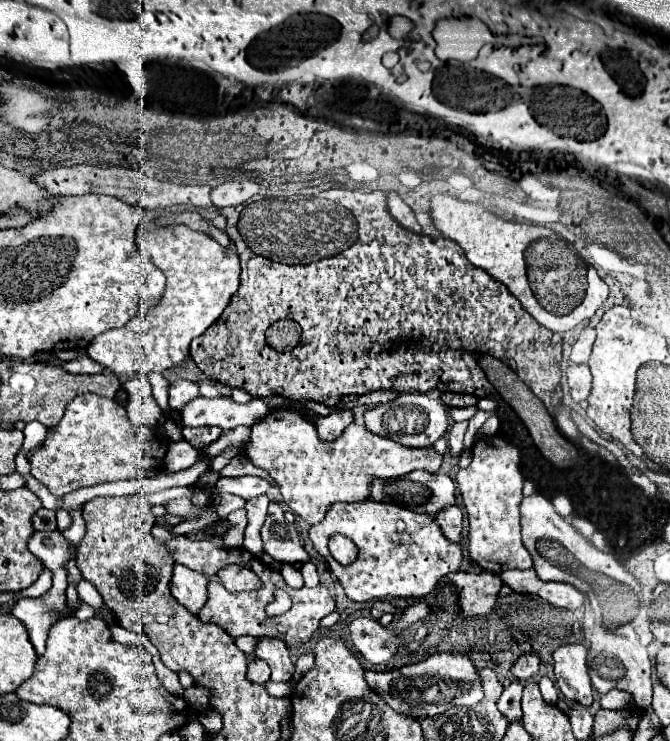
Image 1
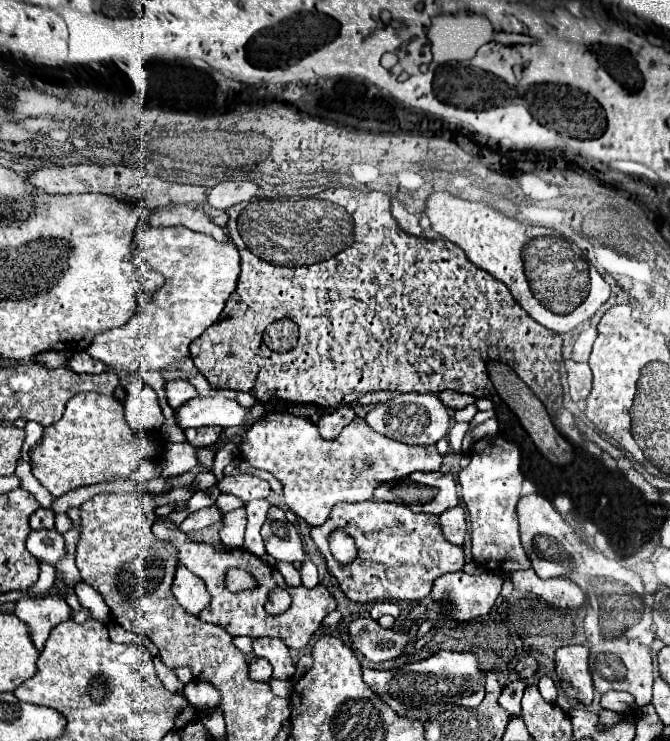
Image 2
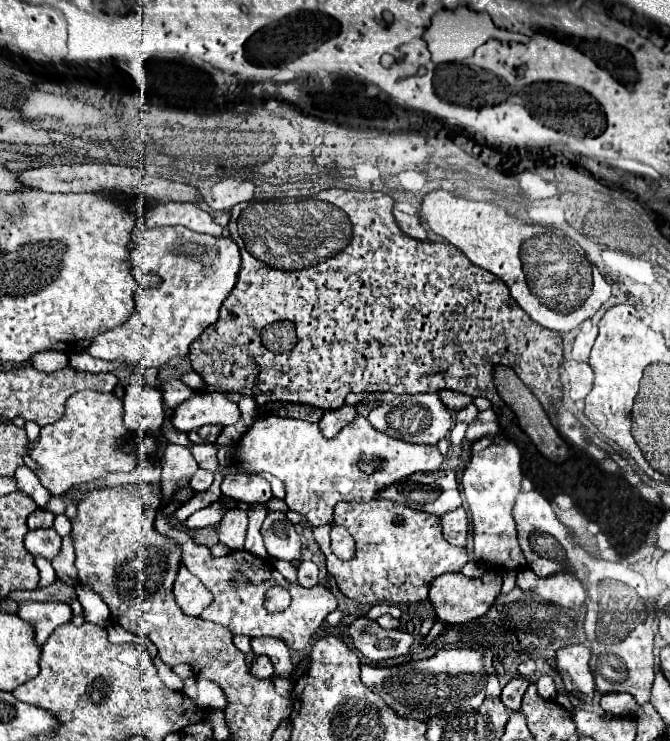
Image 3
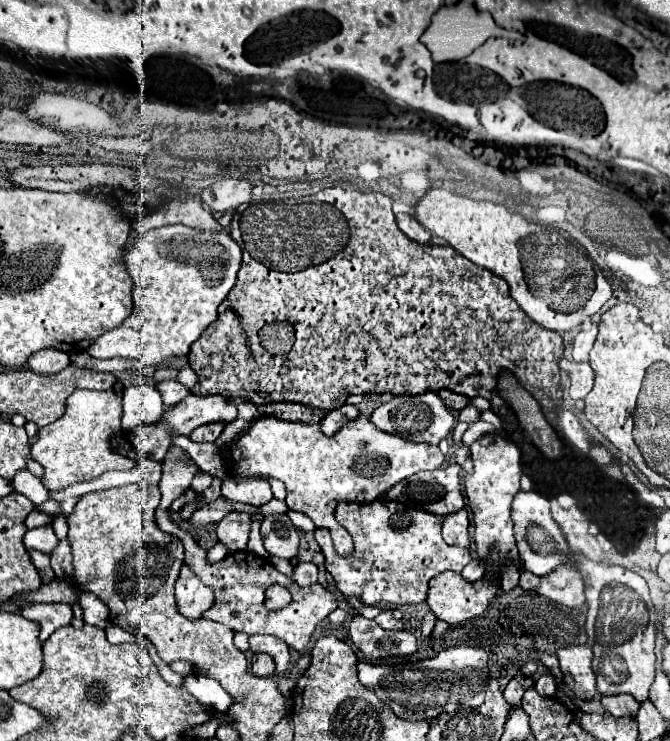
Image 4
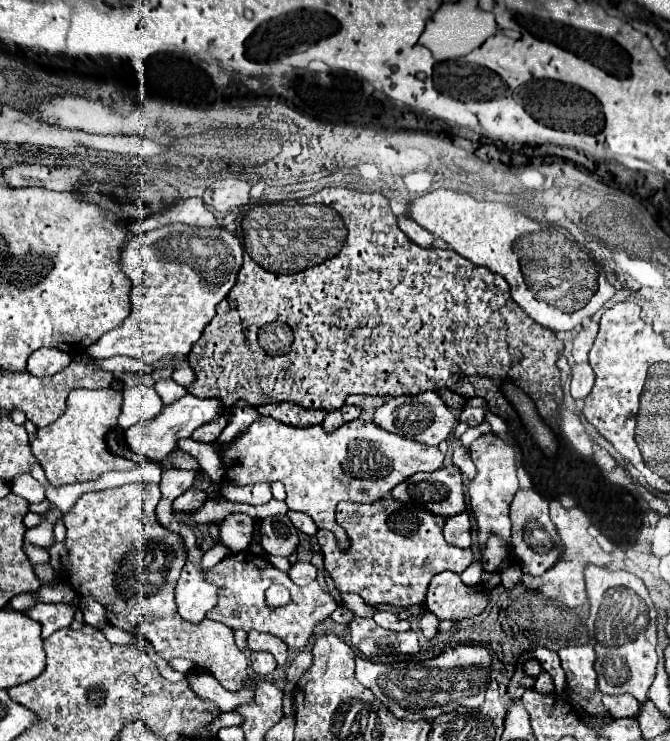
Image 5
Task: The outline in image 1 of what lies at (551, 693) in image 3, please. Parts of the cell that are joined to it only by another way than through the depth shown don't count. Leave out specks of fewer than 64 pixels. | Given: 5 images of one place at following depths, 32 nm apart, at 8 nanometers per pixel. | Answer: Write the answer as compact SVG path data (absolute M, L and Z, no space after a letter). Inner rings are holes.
M542 678L538 682L538 686L540 686L540 692L542 692L542 696L544 696L544 700L548 704L556 704L558 702L558 690L556 690L556 686L554 686L554 682L550 678Z

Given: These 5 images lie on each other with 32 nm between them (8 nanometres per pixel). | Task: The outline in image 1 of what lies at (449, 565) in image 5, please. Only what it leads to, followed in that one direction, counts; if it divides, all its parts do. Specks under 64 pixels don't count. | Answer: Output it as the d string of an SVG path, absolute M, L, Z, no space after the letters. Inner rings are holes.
M338 502L328 510L326 518L320 524L310 528L310 540L328 562L334 576L340 580L346 596L354 602L394 598L422 600L432 594L442 576L456 572L462 566L460 546L444 538L440 526L436 524L436 516L418 514L388 502ZM396 520L402 520L406 524L402 532L396 530ZM332 534L344 534L354 540L354 544L358 546L358 558L352 564L342 566L332 558L328 550L328 538Z

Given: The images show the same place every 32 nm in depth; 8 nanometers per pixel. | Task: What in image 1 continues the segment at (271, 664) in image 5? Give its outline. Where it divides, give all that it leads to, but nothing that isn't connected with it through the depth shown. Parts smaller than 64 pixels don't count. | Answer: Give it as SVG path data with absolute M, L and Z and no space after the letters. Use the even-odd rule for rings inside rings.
M252 658L248 662L248 680L256 682L256 684L264 684L270 680L270 668L268 664L264 664L264 660L260 658Z

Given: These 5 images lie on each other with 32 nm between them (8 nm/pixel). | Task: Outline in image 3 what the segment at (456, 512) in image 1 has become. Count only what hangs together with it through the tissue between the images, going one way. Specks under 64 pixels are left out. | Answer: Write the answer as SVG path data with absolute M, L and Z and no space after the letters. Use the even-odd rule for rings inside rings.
M458 508L442 516L442 528L444 528L444 540L454 546L466 546L468 538L468 520L466 510Z

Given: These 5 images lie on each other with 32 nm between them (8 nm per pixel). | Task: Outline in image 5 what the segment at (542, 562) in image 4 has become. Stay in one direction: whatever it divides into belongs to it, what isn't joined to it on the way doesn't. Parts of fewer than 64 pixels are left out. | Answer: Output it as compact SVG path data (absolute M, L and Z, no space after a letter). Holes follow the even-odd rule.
M518 488L510 504L510 520L512 520L512 548L518 562L522 562L522 572L530 576L544 574L548 568L556 564L562 550L558 532L548 516L548 500L534 490Z

